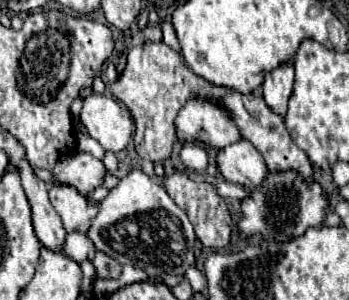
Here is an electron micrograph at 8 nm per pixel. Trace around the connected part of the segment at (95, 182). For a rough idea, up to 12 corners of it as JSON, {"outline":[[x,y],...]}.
{"outline":[[67,152],[53,184],[87,194],[101,186],[105,166],[91,154]]}

